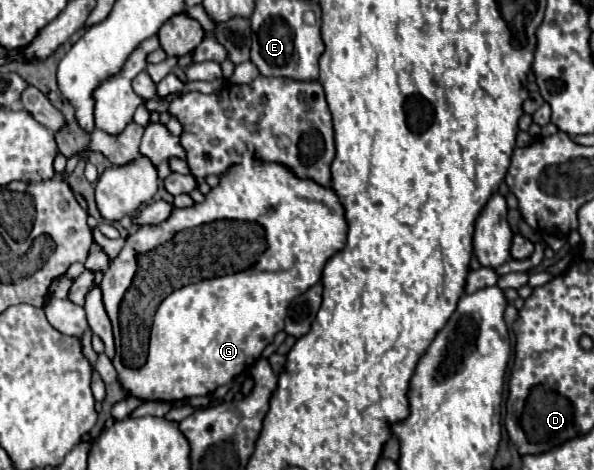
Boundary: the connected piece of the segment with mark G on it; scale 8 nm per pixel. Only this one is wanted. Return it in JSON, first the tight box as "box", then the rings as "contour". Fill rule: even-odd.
{"box":[101,149,347,401],"contour":[[[251,149],[245,151],[243,159],[237,163],[237,165],[231,165],[221,177],[219,177],[219,183],[217,187],[213,187],[207,195],[205,195],[205,201],[203,203],[195,203],[191,207],[183,207],[183,209],[177,209],[173,211],[173,215],[159,223],[159,225],[145,225],[145,227],[139,227],[133,235],[127,237],[123,249],[121,249],[117,259],[109,265],[109,269],[105,271],[103,275],[103,281],[101,281],[101,293],[103,293],[103,305],[105,305],[105,311],[113,323],[113,333],[115,333],[115,348],[116,354],[113,359],[113,365],[117,369],[117,375],[119,375],[119,383],[123,385],[123,389],[131,395],[131,397],[139,397],[143,401],[151,401],[151,399],[157,399],[157,401],[183,401],[187,397],[199,397],[199,395],[209,395],[211,391],[215,391],[219,385],[227,385],[235,379],[235,375],[239,375],[239,371],[245,371],[249,369],[261,355],[261,351],[273,341],[275,333],[283,331],[283,319],[285,319],[285,313],[287,313],[287,307],[289,303],[301,295],[305,289],[313,287],[319,279],[321,279],[321,271],[327,263],[327,259],[331,255],[335,255],[339,249],[343,249],[345,245],[345,237],[347,237],[347,219],[345,219],[345,207],[341,205],[337,193],[331,189],[331,187],[323,187],[323,185],[317,185],[315,181],[309,181],[309,179],[301,179],[301,177],[293,177],[293,173],[289,173],[289,169],[285,169],[285,165],[277,165],[277,163],[271,163],[271,161],[261,161]],[[161,245],[161,261],[167,263],[167,273],[175,273],[175,281],[173,281],[173,293],[169,293],[163,303],[159,305],[157,313],[155,313],[155,319],[153,319],[153,327],[151,327],[151,339],[149,339],[149,357],[147,357],[147,363],[145,367],[137,367],[137,369],[131,369],[125,365],[123,357],[121,357],[121,336],[119,319],[117,319],[117,313],[119,313],[119,303],[125,295],[125,291],[129,289],[133,277],[135,277],[135,271],[137,271],[137,253],[145,253],[145,251],[151,251],[155,247]]]}

